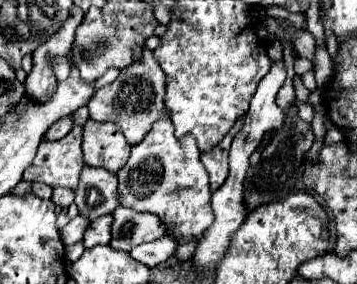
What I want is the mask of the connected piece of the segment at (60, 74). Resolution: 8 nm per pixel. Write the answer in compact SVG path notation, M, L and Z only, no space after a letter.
M66 56L64 58L54 58L52 60L52 66L54 66L54 72L56 72L56 78L58 80L70 76L70 60Z

